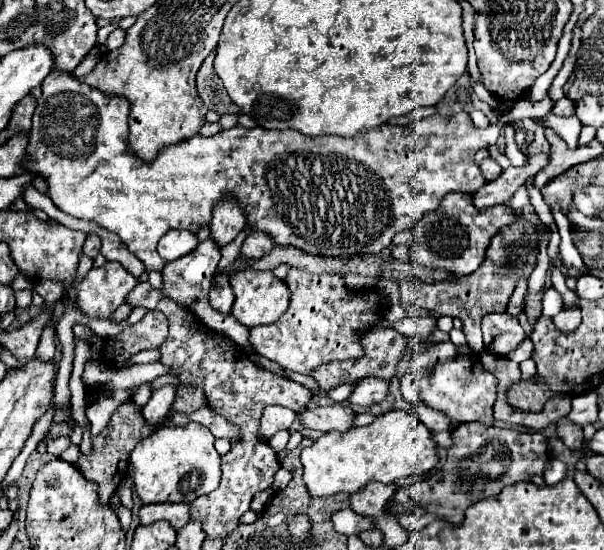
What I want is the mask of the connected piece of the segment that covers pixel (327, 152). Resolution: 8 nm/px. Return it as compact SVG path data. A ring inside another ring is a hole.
M48 73L42 81L42 97L38 99L38 107L32 117L26 159L22 159L20 165L24 165L24 171L46 181L46 195L60 211L78 219L96 221L116 233L130 253L144 263L146 273L162 271L164 263L156 253L160 237L170 229L188 229L198 233L200 225L210 223L214 203L224 193L232 193L238 199L240 207L248 215L252 231L258 229L272 233L276 245L296 245L306 253L320 253L324 257L380 253L392 243L392 237L398 231L412 229L412 223L416 223L422 213L440 205L444 193L472 193L486 183L478 165L474 165L474 153L496 143L503 124L526 117L541 117L550 110L551 99L547 91L539 103L515 102L496 125L486 129L474 127L466 111L460 111L454 117L424 117L412 127L382 125L368 131L362 129L354 137L304 137L292 129L266 131L262 127L246 129L236 125L232 129L222 129L212 137L194 135L176 145L168 145L150 165L144 165L128 151L126 145L128 101L120 97L104 97L104 93L78 81L74 75Z

